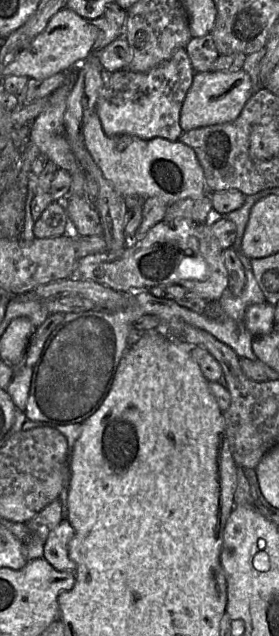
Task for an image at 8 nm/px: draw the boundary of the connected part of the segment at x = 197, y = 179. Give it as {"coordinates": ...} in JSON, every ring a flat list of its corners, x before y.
{"coordinates":[[96,111,86,117,82,133,85,148,95,164,123,197,157,197,168,206,181,199,200,199,210,192,194,150,180,141,159,137,144,140,132,135,107,136]]}

